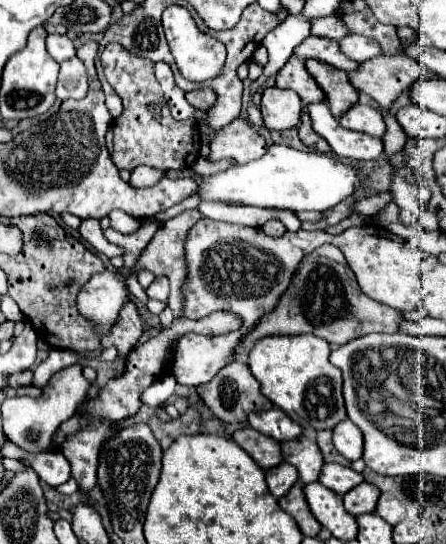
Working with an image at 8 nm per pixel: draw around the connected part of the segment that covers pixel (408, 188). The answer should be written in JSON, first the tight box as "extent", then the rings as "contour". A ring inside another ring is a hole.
{"extent":[392,175,430,223],"contour":[[[394,175],[392,193],[394,193],[394,203],[402,209],[400,215],[402,223],[416,223],[420,217],[420,203],[430,199],[430,191],[422,191],[420,187],[404,183],[400,175]]]}

